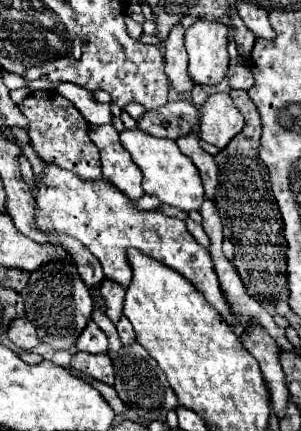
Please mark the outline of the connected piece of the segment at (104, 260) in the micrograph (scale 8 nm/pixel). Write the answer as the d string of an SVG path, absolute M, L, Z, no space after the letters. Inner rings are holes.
M48 165L42 179L36 179L38 195L36 195L36 225L44 233L64 233L78 239L94 257L100 259L104 275L110 281L116 281L124 289L128 289L132 281L132 267L128 263L126 249L134 247L140 253L172 267L182 273L188 281L196 285L196 289L208 299L208 303L228 321L230 329L238 327L238 317L232 313L230 303L226 301L218 275L212 267L212 257L206 247L202 247L186 229L186 223L180 219L166 217L158 211L138 211L132 207L132 201L116 191L106 179L100 181L82 181L74 173L68 173L60 167Z

